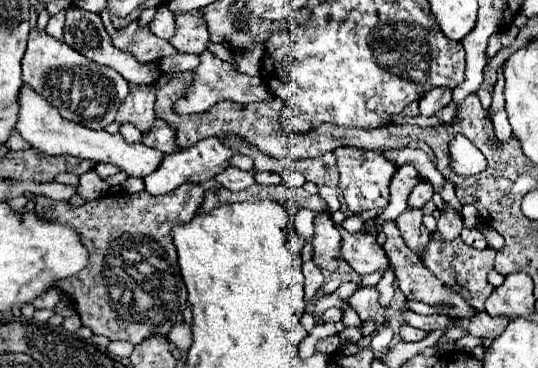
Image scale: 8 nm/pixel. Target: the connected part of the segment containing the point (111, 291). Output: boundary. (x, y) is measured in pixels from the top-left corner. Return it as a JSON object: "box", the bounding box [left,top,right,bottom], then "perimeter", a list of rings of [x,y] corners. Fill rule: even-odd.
{"box":[36,184,204,344],"perimeter":[[[182,184],[174,192],[164,196],[152,196],[148,192],[138,194],[106,194],[100,200],[86,202],[78,208],[72,208],[68,202],[54,202],[46,196],[36,198],[36,212],[42,220],[66,224],[78,232],[80,242],[84,242],[88,250],[88,264],[76,276],[62,278],[58,282],[58,290],[68,294],[74,300],[74,308],[82,318],[82,324],[88,326],[94,334],[106,336],[110,340],[126,340],[132,344],[140,344],[146,336],[162,334],[166,336],[170,328],[182,322],[182,312],[188,304],[186,286],[180,278],[178,254],[174,250],[174,242],[170,236],[172,224],[190,222],[204,202],[202,184]],[[130,266],[136,268],[144,278],[130,278]]]}

